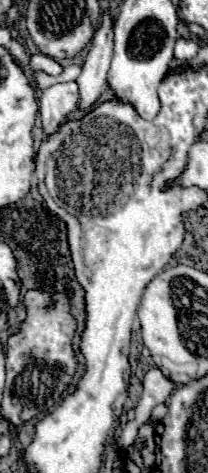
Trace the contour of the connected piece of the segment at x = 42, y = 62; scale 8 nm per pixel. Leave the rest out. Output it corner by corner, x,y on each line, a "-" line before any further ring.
40,53
32,55
30,69
32,69
32,71
44,71
44,73
54,75
54,77
64,71
64,67
62,67
60,63
56,63
52,57
46,57
46,55
40,55

